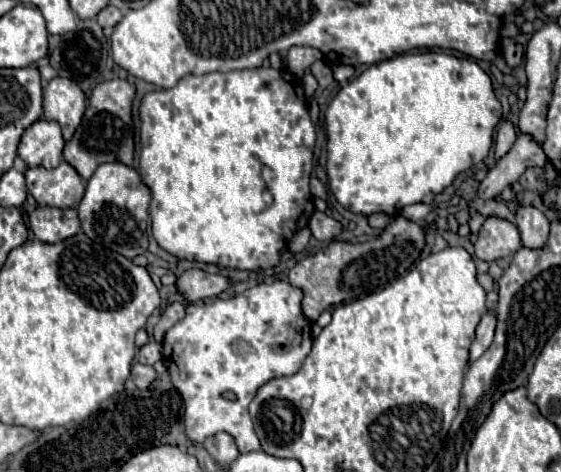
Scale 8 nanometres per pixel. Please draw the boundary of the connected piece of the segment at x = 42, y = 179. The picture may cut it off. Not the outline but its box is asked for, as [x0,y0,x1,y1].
[25,161,85,207]

